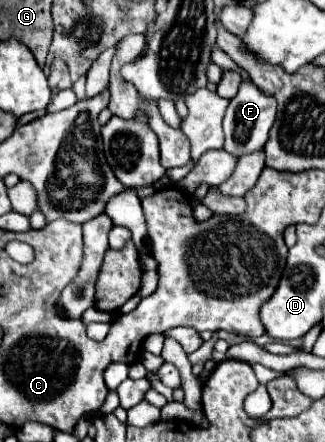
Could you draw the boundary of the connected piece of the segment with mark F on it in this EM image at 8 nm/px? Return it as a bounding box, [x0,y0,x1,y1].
[223,81,277,157]

